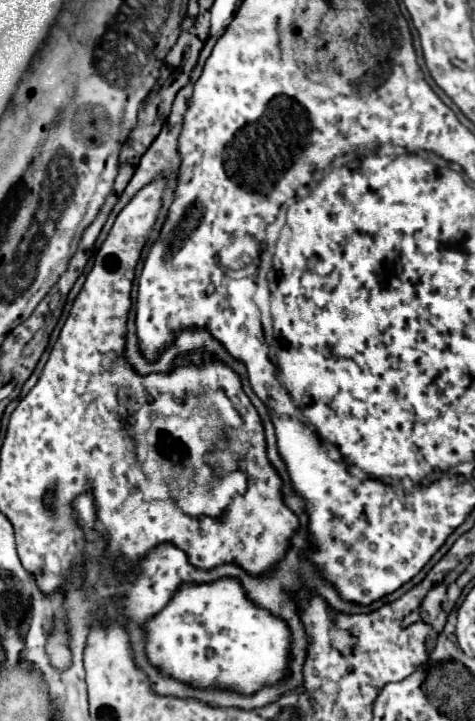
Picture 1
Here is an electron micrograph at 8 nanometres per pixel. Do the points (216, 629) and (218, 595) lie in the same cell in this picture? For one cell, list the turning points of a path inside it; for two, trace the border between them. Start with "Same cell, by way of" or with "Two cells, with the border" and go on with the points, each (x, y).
Same cell, by way of (214, 628)

